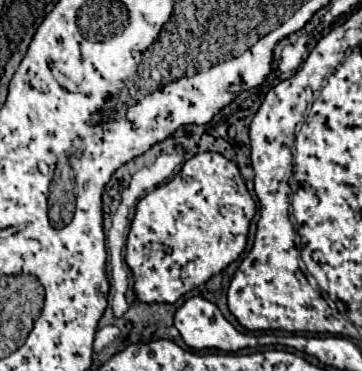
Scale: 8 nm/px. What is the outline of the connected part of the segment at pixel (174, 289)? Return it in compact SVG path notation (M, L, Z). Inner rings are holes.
M202 152L202 154L196 154L194 158L190 158L182 170L164 186L158 186L154 188L150 194L146 194L138 206L136 206L136 214L134 214L134 220L132 220L132 226L130 226L130 234L128 234L128 242L126 242L126 264L130 266L132 274L134 274L134 292L138 296L140 302L176 302L180 296L184 296L186 292L190 292L192 288L208 282L214 274L222 272L230 262L234 262L242 250L246 248L246 238L248 238L248 226L254 218L254 210L256 210L256 204L252 200L252 196L248 194L246 190L246 184L236 168L236 164L232 164L230 160L226 160L222 154L216 154L216 152Z

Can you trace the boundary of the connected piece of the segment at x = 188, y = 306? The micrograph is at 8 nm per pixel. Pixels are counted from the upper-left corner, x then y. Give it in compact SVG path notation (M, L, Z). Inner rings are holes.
M192 296L190 300L186 300L180 310L174 316L174 326L178 328L182 340L186 342L186 346L196 348L196 350L204 350L204 348L218 348L224 352L238 352L244 348L256 348L256 346L268 346L270 344L270 334L246 334L246 332L238 332L218 310L216 304L204 300L202 296Z

